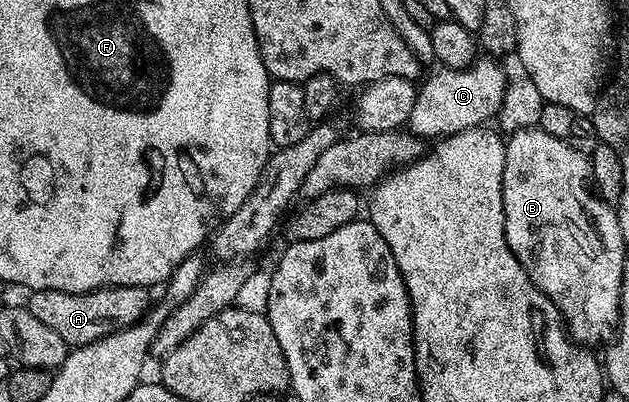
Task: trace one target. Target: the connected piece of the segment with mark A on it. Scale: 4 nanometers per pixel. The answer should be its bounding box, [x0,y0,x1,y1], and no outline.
[27,286,150,348]

